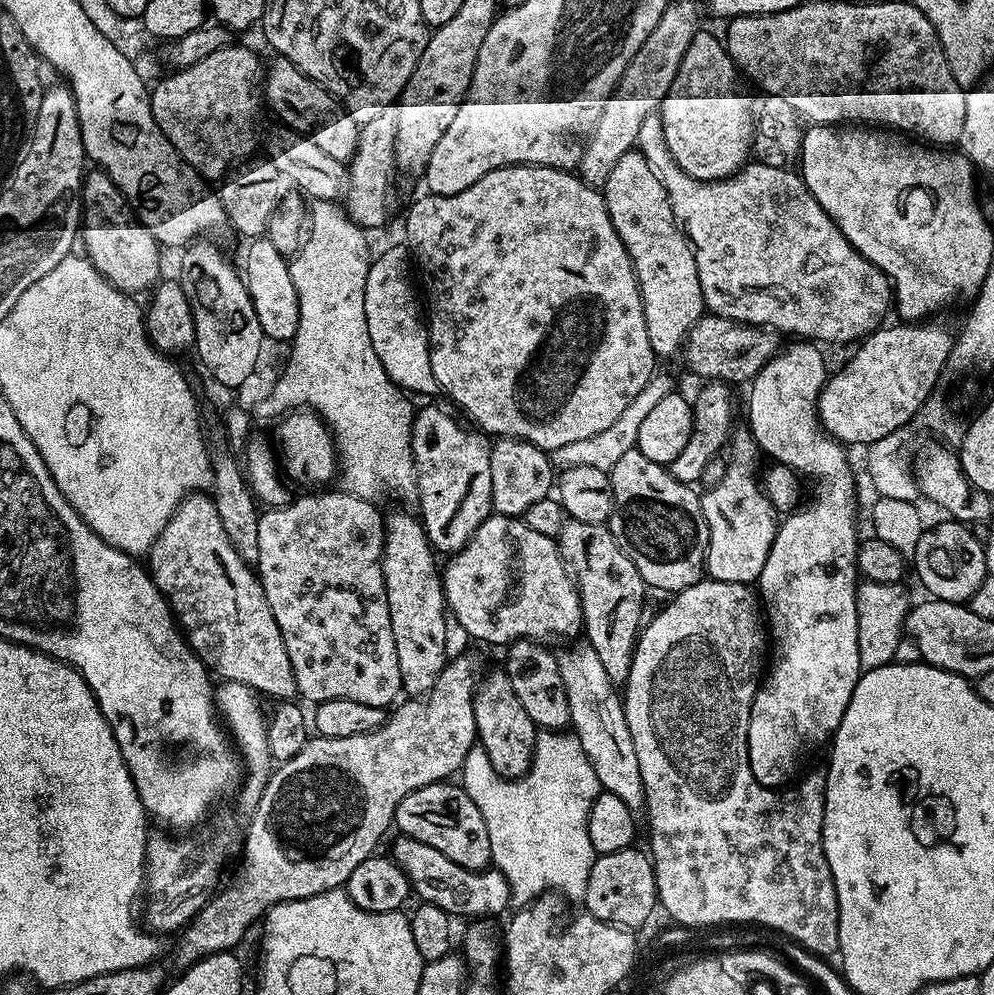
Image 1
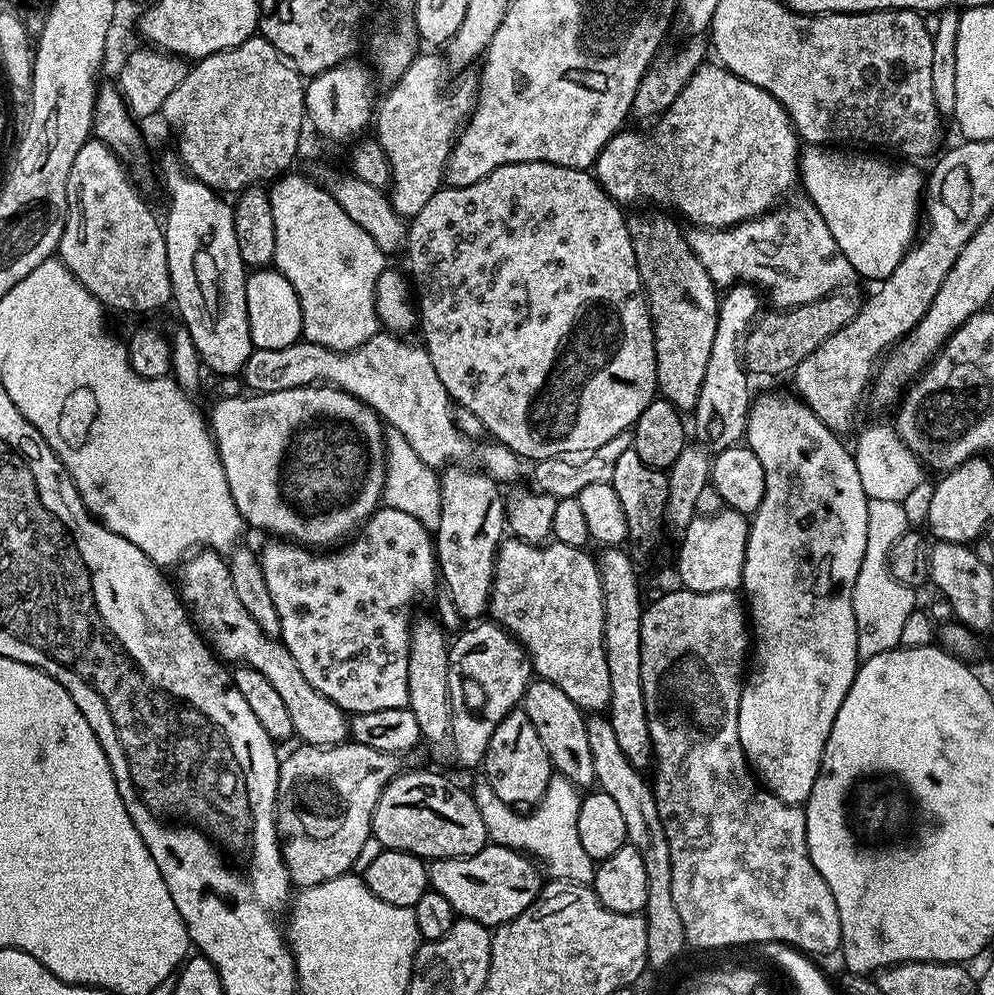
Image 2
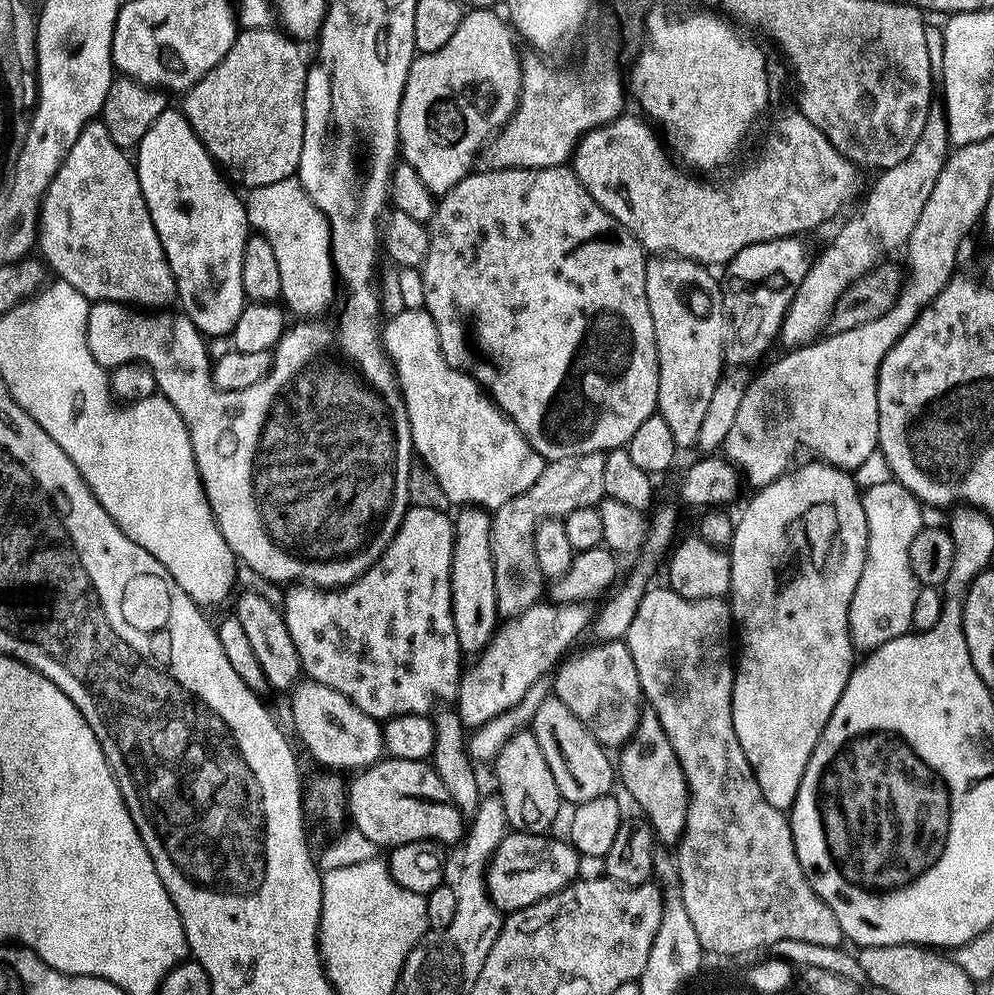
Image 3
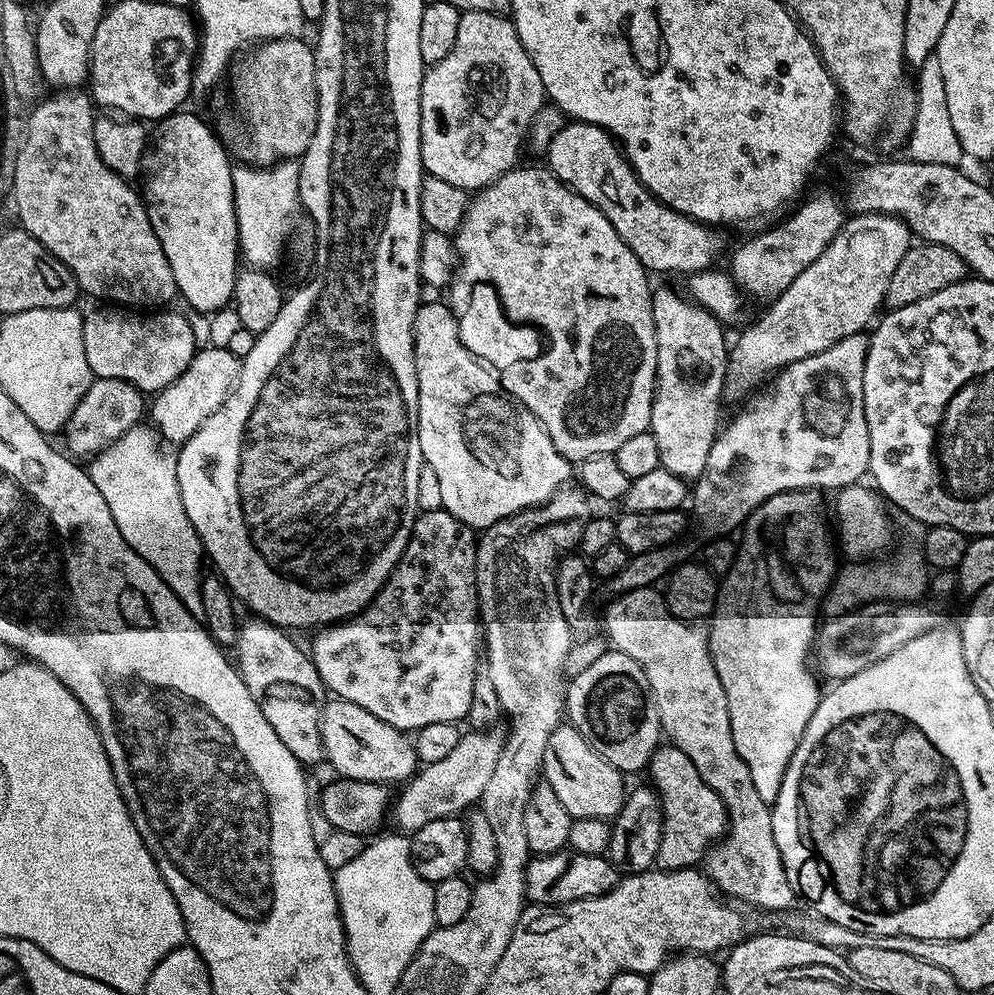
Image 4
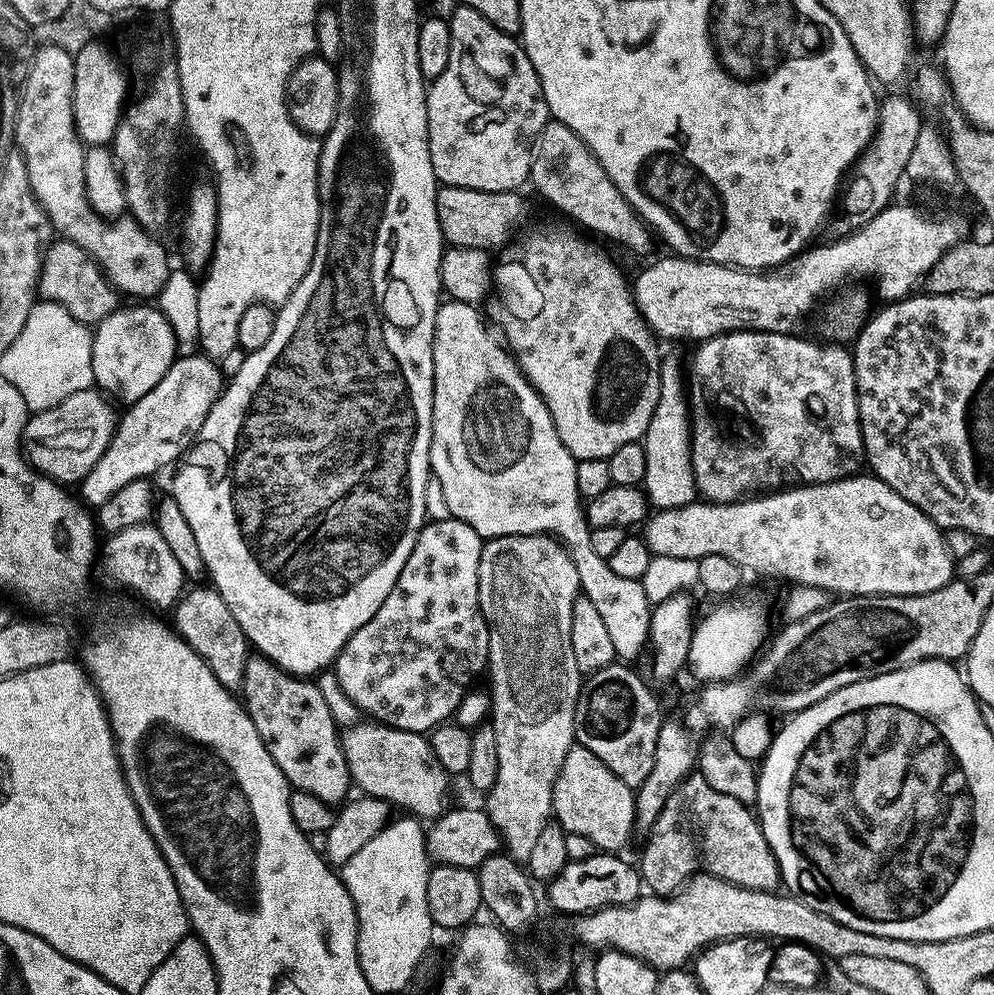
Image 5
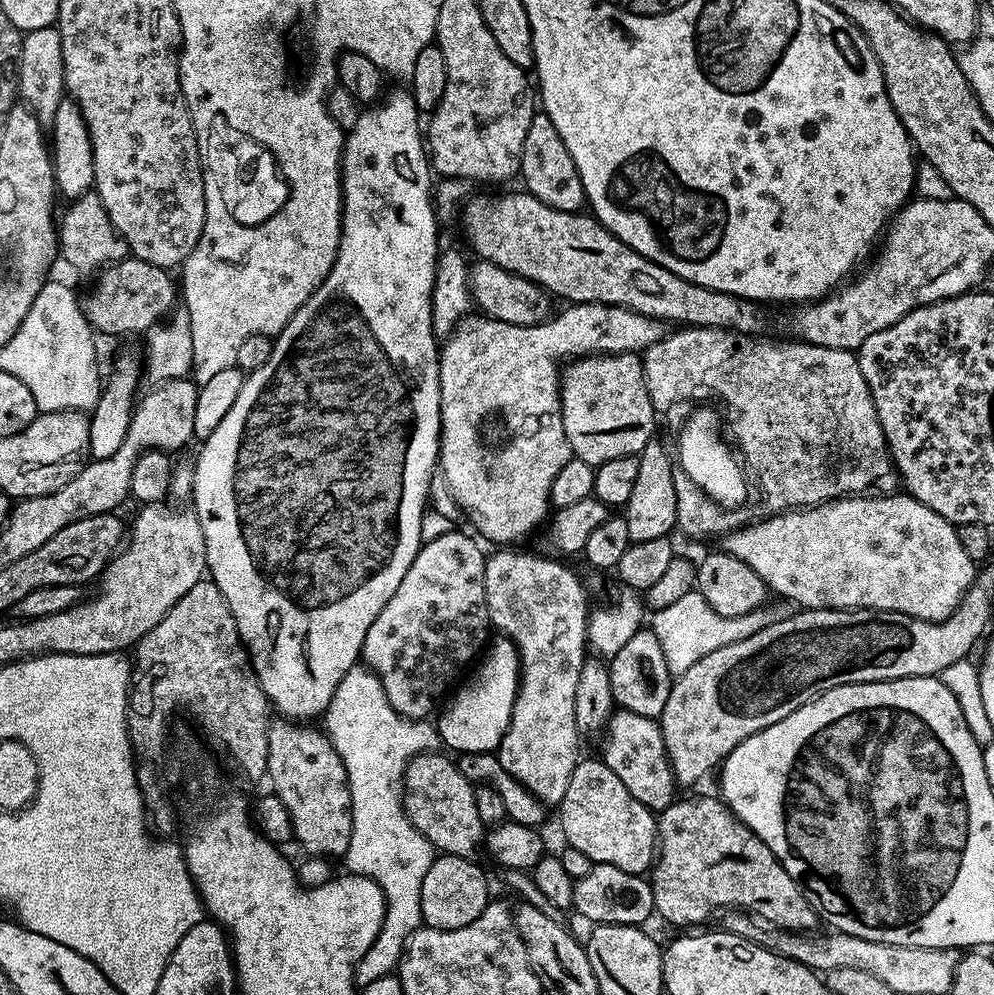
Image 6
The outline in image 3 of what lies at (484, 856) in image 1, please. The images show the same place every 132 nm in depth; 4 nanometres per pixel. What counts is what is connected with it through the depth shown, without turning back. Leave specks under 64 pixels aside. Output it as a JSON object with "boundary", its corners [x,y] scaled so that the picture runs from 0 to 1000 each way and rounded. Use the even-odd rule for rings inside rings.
{"boundary":[[[383,762],[371,772],[359,775],[349,789],[349,819],[353,831],[362,835],[363,841],[385,854],[393,854],[422,844],[434,844],[444,850],[462,849],[469,840],[469,821],[457,810],[445,782],[436,774],[434,767],[426,764],[405,764],[404,762]]]}

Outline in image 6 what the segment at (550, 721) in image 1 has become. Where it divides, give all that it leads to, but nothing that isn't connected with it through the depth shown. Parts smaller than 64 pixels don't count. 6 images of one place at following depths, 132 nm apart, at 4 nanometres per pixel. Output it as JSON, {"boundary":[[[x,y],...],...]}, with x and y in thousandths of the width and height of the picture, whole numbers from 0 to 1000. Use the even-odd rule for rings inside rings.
{"boundary":[[[580,763],[577,770],[577,778],[573,778],[573,790],[569,790],[569,798],[563,803],[561,815],[563,815],[563,832],[567,835],[570,851],[577,854],[586,854],[586,858],[590,858],[590,862],[594,862],[597,868],[613,868],[614,870],[622,870],[622,874],[630,874],[630,878],[642,878],[648,880],[655,873],[662,859],[662,841],[660,839],[661,821],[655,812],[646,810],[646,806],[642,806],[642,802],[638,802],[638,798],[634,798],[634,794],[630,794],[630,790],[626,790],[622,778],[618,778],[618,774],[614,774],[614,770],[610,770],[607,763],[588,764]]]}

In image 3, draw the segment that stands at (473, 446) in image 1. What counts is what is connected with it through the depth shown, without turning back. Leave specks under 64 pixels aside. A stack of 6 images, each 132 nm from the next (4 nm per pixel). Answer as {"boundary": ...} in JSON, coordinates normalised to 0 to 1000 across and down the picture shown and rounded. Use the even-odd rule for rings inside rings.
{"boundary":[[[467,509],[458,516],[455,528],[455,616],[461,649],[468,660],[478,661],[486,655],[499,636],[504,622],[497,589],[495,560],[495,519],[486,511]]]}

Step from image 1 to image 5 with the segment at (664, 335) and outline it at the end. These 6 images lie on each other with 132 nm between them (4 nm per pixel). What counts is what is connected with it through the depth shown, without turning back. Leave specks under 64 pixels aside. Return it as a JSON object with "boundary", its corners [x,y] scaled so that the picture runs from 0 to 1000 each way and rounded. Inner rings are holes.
{"boundary":[[[669,361],[664,367],[664,395],[662,408],[654,420],[654,428],[648,434],[647,447],[650,452],[650,476],[646,493],[657,512],[685,511],[697,506],[702,495],[699,488],[698,472],[695,468],[696,425],[694,403],[688,395],[690,378],[684,375],[680,362]]]}

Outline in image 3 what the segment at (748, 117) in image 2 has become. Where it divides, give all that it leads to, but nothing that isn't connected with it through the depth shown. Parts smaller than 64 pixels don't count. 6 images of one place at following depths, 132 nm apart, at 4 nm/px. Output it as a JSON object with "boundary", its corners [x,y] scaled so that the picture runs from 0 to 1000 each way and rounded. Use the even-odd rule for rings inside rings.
{"boundary":[[[803,111],[787,114],[774,127],[769,146],[737,179],[736,189],[719,189],[708,182],[711,180],[693,175],[681,167],[661,130],[643,116],[632,116],[625,115],[613,125],[589,135],[579,145],[573,168],[598,203],[617,217],[652,255],[685,257],[699,265],[727,267],[742,255],[742,251],[756,245],[786,241],[792,237],[805,239],[810,236],[808,233],[827,228],[860,199],[865,189],[866,170],[839,151],[835,139],[831,139],[831,135],[827,135],[827,131],[823,131],[823,127]]]}

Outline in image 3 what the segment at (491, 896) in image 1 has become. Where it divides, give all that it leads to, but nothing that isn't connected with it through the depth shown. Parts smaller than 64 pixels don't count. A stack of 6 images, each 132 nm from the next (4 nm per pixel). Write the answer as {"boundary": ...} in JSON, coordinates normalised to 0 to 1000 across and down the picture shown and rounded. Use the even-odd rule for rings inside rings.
{"boundary":[[[512,835],[495,859],[487,885],[495,899],[497,911],[504,918],[514,919],[534,909],[540,909],[558,896],[563,896],[585,879],[586,861],[570,843],[558,844],[555,838],[538,840],[532,836]]]}

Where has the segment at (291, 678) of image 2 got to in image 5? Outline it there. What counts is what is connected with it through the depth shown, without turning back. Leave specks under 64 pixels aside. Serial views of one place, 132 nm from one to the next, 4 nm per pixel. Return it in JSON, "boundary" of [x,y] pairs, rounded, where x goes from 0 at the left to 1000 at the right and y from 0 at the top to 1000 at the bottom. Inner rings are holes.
{"boundary":[[[359,726],[345,733],[342,749],[346,751],[354,787],[368,800],[387,804],[391,810],[407,812],[415,821],[428,820],[434,826],[449,815],[447,799],[453,781],[445,766],[437,762],[434,743],[422,736],[409,736],[381,726]]]}

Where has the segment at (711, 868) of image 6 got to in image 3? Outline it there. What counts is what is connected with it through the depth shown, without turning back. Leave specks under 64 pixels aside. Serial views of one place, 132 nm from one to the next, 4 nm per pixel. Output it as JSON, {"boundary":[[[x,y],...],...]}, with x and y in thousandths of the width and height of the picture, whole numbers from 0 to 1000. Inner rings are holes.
{"boundary":[[[656,712],[644,713],[642,730],[638,730],[638,738],[623,753],[618,776],[623,791],[625,788],[633,802],[648,815],[647,823],[656,831],[661,845],[668,850],[683,848],[692,817],[690,778],[686,778],[686,766],[682,766],[682,758],[678,758],[678,750],[674,750],[674,742],[670,742],[670,734],[666,734],[666,726],[662,726],[662,718]]]}

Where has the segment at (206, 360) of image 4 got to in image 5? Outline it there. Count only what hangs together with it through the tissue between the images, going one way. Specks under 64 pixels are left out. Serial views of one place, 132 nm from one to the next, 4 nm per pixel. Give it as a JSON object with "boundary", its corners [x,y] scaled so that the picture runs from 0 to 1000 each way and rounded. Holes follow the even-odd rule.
{"boundary":[[[204,356],[181,358],[171,372],[163,376],[163,384],[142,393],[137,406],[131,407],[129,415],[120,419],[111,448],[107,448],[91,476],[79,483],[79,502],[86,508],[100,509],[115,501],[123,488],[142,480],[153,480],[168,466],[176,467],[192,450],[222,393],[223,375],[216,361]]]}

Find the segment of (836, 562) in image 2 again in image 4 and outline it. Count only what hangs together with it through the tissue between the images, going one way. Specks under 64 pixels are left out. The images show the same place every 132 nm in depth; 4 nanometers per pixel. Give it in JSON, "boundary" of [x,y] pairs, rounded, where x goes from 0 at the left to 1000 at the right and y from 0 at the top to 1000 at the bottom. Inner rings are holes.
{"boundary":[[[816,490],[779,496],[779,501],[767,505],[767,509],[757,515],[746,531],[748,544],[742,547],[740,569],[723,588],[720,609],[714,620],[716,631],[711,632],[718,673],[722,673],[726,693],[730,693],[738,750],[742,758],[746,758],[746,766],[751,766],[767,806],[774,810],[783,802],[791,770],[811,734],[811,726],[815,726],[819,714],[823,714],[827,698],[826,684],[815,670],[815,656],[823,634],[821,611],[823,615],[843,570],[833,548],[829,503],[825,498],[828,497]]]}

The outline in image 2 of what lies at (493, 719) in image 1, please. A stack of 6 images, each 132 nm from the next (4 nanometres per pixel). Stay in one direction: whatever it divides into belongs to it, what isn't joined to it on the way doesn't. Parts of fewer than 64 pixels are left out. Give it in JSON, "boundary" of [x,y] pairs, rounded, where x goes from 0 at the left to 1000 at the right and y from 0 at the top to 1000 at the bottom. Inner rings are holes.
{"boundary":[[[517,714],[509,718],[505,726],[501,726],[497,738],[493,738],[493,750],[489,750],[486,776],[486,783],[495,791],[497,798],[505,802],[505,806],[516,810],[535,810],[547,801],[557,773],[541,737],[527,715]]]}

